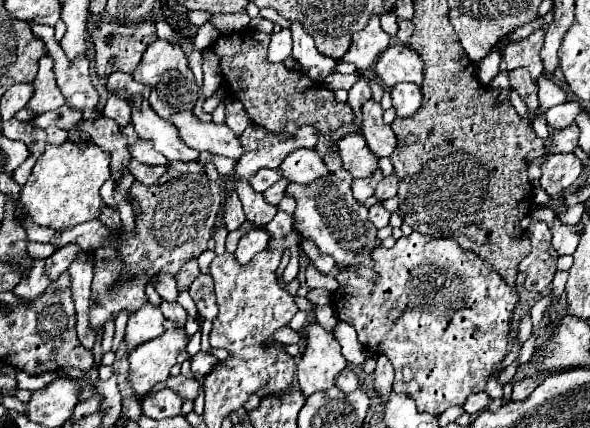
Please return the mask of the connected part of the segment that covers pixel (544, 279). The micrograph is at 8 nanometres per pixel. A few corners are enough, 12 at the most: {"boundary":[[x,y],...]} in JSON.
{"boundary":[[532,220],[532,254],[518,270],[526,290],[544,292],[554,278],[558,254],[544,222]]}

